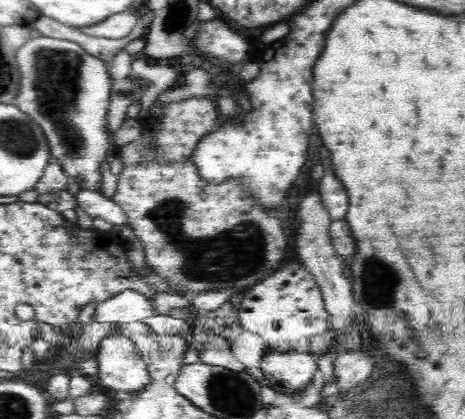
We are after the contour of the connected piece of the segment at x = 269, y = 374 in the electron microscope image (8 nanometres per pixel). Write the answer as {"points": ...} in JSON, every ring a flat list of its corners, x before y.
{"points":[[270,350,264,353,260,368,265,379,275,389,290,394,304,390,313,379,318,378,317,360,313,353,281,353]]}

